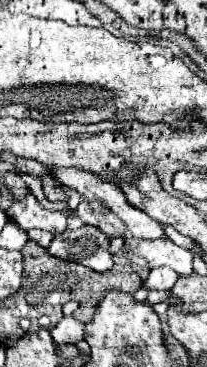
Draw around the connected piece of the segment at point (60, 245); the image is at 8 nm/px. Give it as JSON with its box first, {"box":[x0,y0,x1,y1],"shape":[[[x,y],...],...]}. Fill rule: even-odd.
{"box":[47,225,113,271],"shape":[[[91,225],[59,233],[47,247],[47,253],[57,259],[81,263],[93,271],[109,271],[113,267],[109,239]]]}

